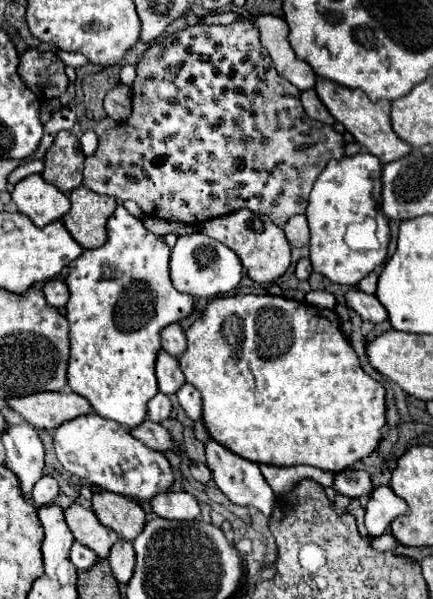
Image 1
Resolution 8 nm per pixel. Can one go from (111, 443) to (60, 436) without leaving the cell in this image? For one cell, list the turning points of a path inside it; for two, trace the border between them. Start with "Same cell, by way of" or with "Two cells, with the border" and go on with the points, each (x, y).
Same cell, by way of (86, 443)

